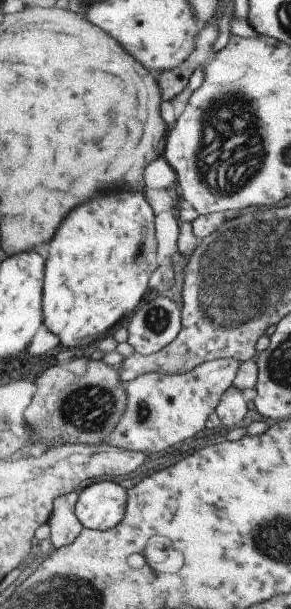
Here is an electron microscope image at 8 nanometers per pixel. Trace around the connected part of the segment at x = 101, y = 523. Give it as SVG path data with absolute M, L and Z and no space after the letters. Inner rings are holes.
M97 481L81 491L77 517L85 529L111 531L127 517L129 491L115 481Z

